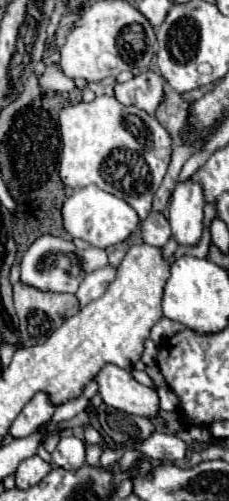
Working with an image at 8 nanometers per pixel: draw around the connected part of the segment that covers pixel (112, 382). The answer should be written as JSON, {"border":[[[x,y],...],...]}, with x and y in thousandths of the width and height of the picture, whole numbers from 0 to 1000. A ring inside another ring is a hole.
{"border":[[[467,729],[415,752],[432,764],[432,784],[459,808],[493,808],[520,820],[607,828],[633,836],[694,832],[694,788],[581,756],[581,749],[528,733]]]}

